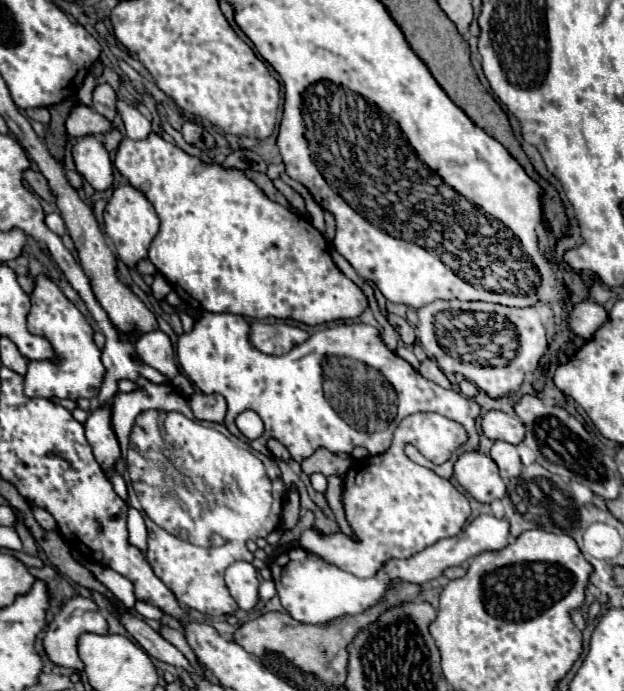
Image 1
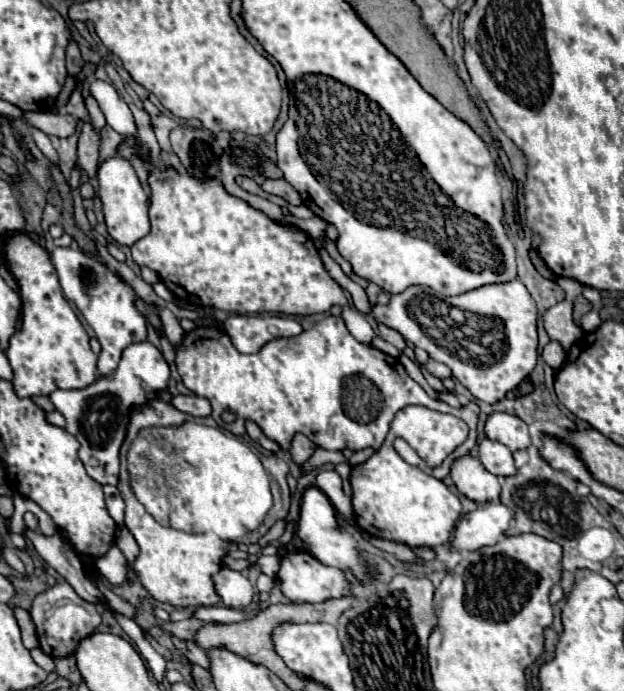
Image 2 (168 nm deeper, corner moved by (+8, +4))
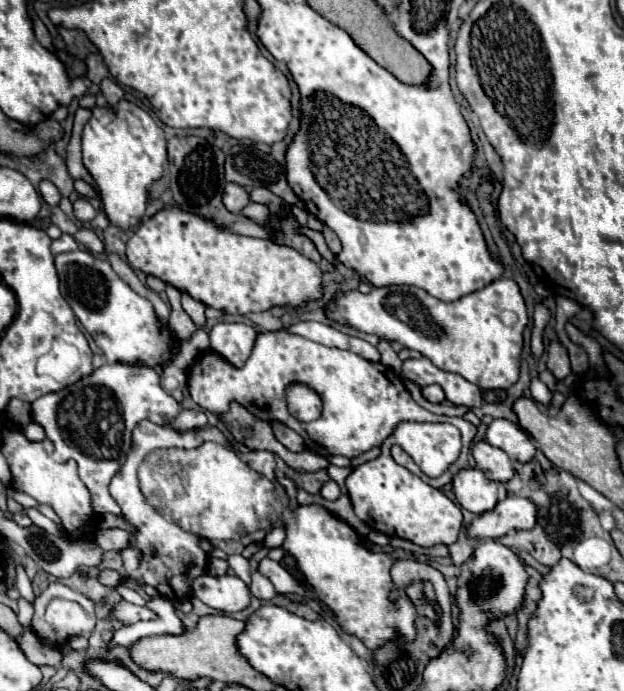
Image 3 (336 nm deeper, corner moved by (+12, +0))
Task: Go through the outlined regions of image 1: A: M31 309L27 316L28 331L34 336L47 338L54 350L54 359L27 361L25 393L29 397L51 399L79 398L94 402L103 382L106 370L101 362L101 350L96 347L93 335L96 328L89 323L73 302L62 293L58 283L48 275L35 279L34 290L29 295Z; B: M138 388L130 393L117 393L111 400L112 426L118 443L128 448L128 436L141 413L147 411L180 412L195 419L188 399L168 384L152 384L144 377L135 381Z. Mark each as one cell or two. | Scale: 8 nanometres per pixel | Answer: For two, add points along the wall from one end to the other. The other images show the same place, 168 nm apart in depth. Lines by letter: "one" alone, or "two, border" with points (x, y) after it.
A: one
B: one

